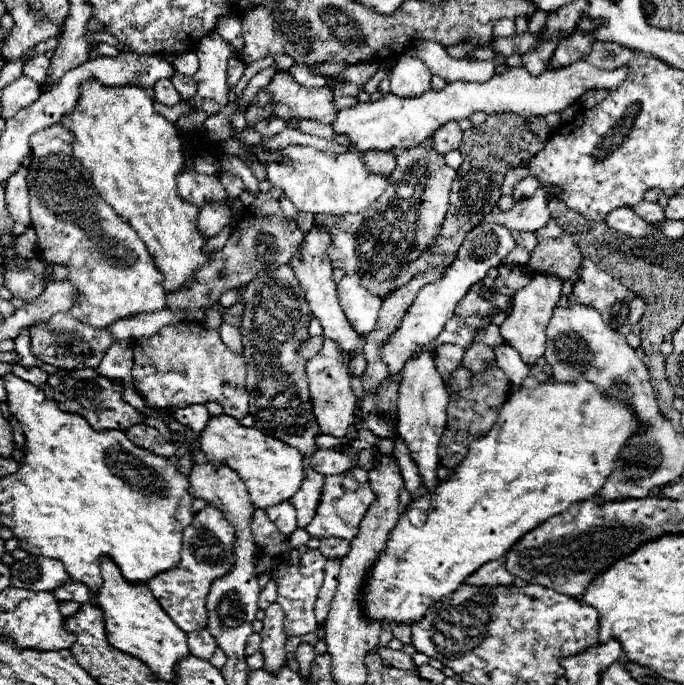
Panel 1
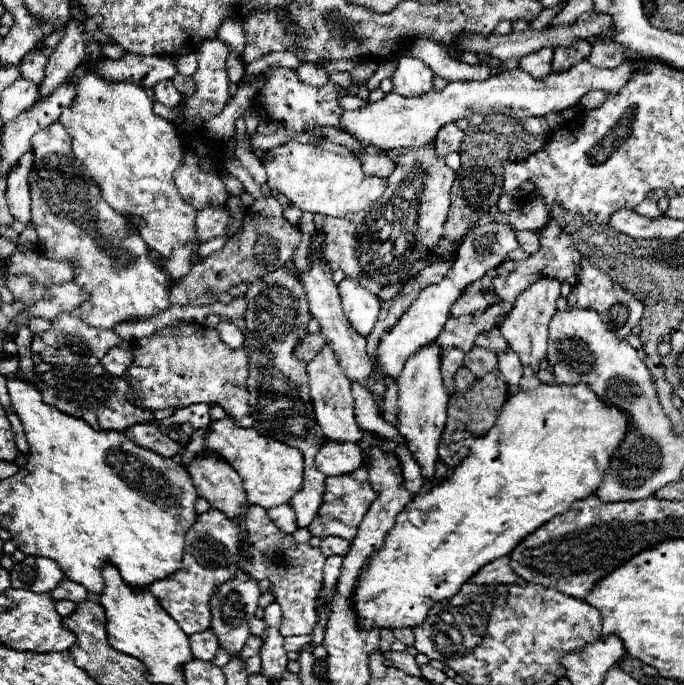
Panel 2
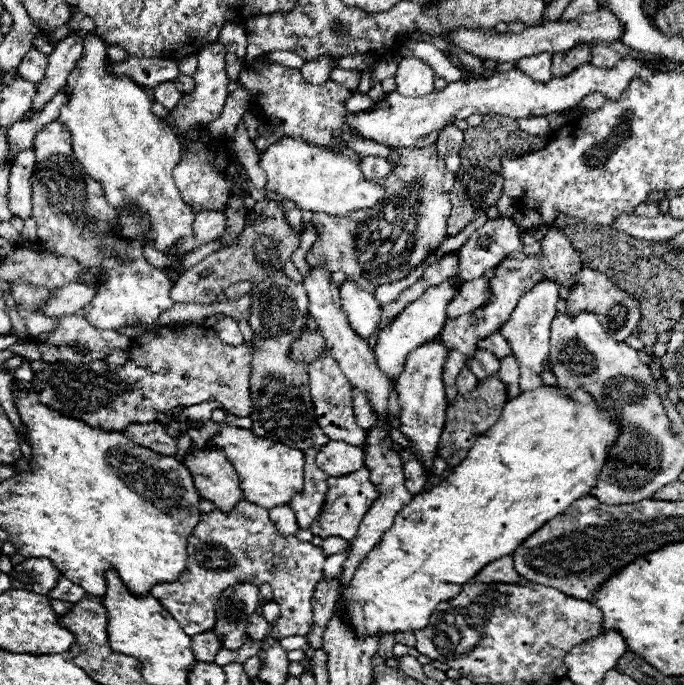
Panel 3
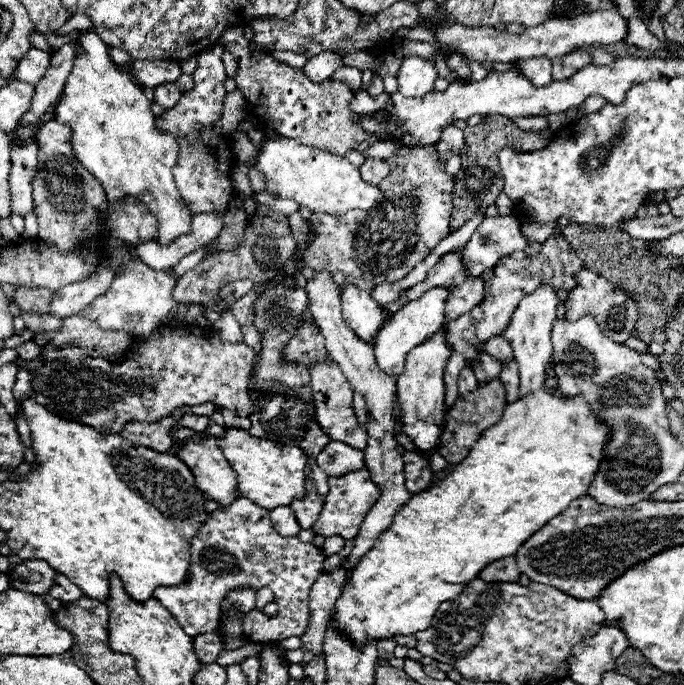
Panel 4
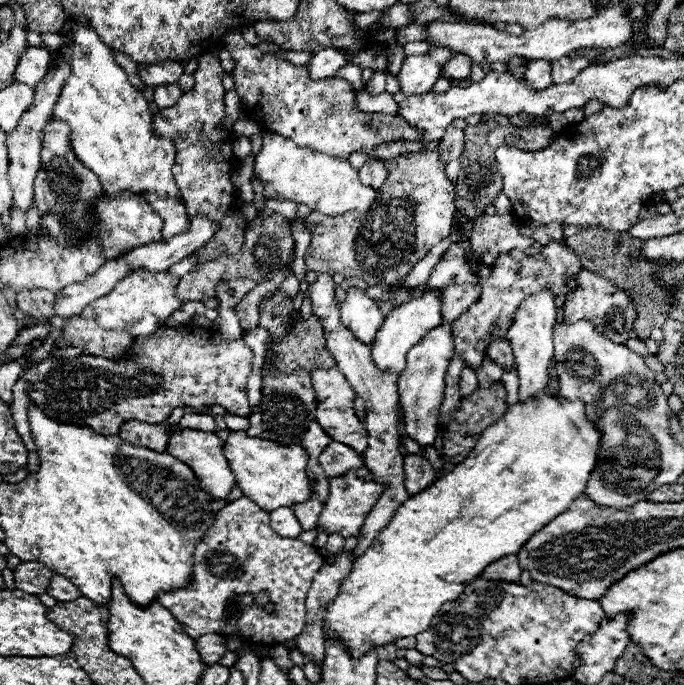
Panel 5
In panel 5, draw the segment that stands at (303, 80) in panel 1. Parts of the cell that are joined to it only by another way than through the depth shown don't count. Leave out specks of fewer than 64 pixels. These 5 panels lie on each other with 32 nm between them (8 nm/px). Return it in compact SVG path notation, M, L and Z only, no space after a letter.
M324 48L316 56L310 58L308 62L308 72L312 72L312 78L324 78L324 76L334 76L334 72L342 66L348 64L348 56L352 52L346 50L332 50Z

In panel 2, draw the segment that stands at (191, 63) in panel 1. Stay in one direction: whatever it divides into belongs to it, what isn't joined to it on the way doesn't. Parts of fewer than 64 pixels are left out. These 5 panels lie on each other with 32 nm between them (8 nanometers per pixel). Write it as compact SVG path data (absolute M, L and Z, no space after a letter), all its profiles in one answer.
M184 54L184 56L176 58L176 60L174 60L174 64L176 64L178 72L180 72L180 74L184 74L184 76L192 76L192 74L196 72L196 68L198 68L196 54Z

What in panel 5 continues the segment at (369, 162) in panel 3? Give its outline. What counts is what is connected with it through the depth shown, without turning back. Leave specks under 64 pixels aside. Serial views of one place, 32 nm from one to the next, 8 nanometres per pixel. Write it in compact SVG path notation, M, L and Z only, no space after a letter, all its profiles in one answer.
M368 160L362 168L360 168L360 180L364 180L362 184L372 186L372 188L380 188L382 182L388 178L388 168L384 166L382 160Z

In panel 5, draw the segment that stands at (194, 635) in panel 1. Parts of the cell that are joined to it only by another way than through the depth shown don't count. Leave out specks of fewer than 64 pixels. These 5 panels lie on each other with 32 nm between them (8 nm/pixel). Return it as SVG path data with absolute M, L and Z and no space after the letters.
M208 634L196 638L196 650L204 664L218 664L222 654L226 652L226 640L220 634Z

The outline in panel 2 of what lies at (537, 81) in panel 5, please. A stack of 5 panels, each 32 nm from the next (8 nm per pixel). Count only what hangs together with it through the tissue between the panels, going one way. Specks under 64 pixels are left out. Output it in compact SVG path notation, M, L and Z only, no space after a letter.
M542 48L540 52L534 52L532 56L520 58L520 68L526 70L534 78L542 78L550 72L550 60L552 60L552 48Z

